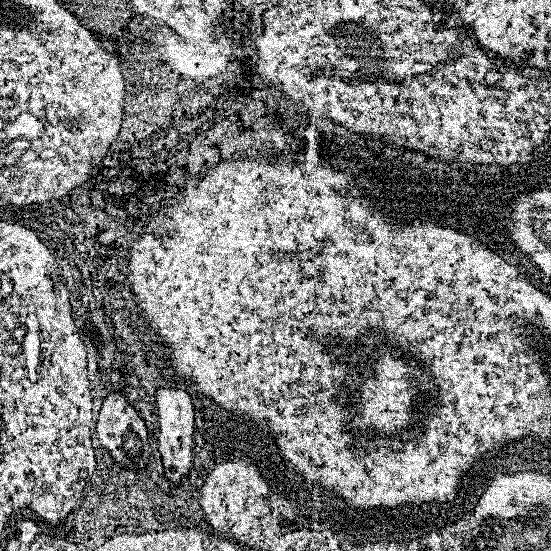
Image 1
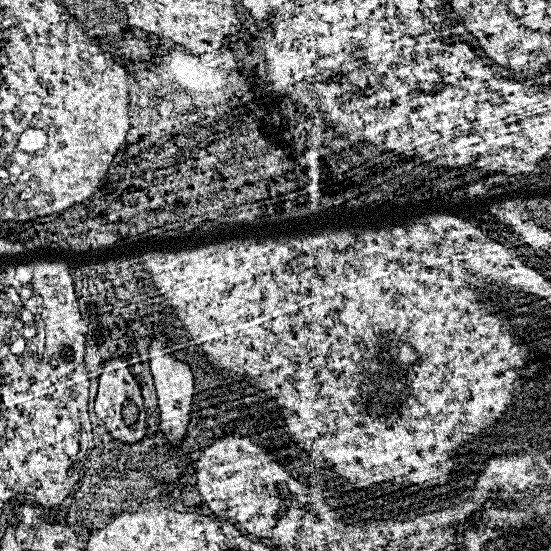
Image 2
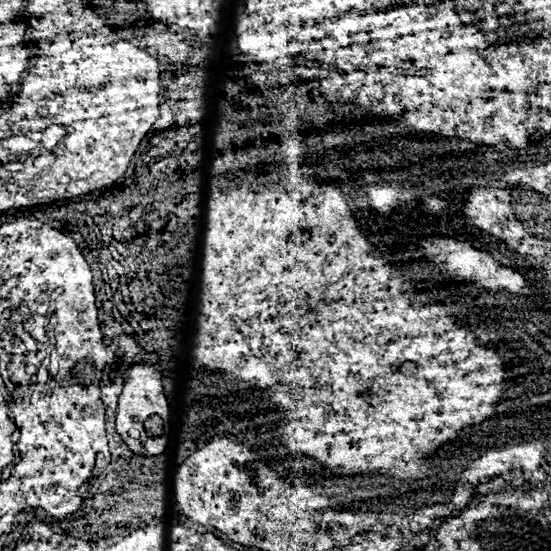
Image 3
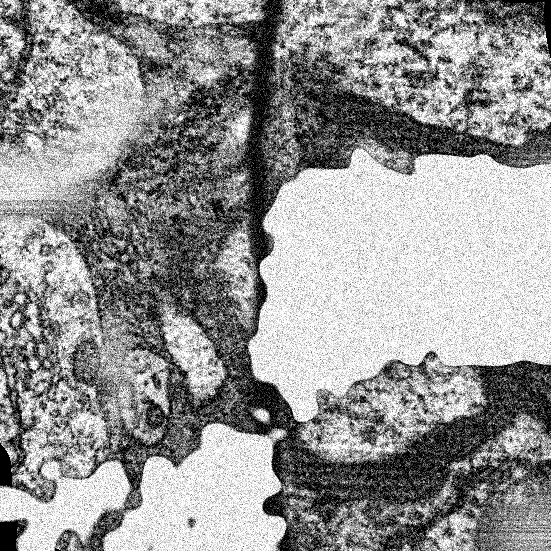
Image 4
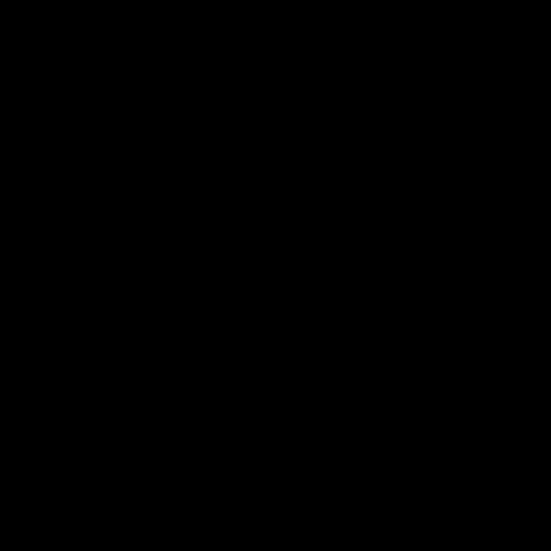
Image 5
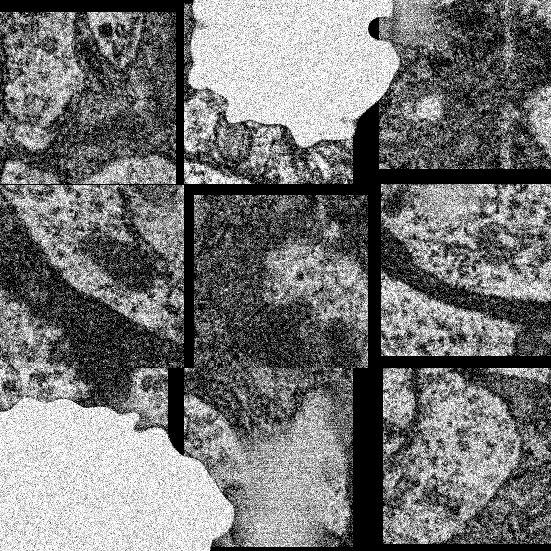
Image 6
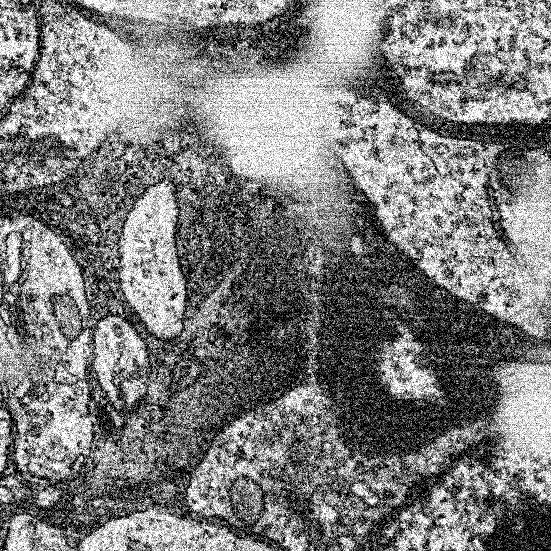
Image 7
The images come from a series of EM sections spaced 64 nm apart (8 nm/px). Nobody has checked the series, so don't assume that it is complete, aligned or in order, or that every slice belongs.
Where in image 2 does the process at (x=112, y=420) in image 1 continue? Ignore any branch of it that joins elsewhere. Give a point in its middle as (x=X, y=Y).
(x=116, y=384)

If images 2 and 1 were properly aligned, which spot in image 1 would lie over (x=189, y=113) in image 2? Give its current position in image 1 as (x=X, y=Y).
(x=188, y=96)

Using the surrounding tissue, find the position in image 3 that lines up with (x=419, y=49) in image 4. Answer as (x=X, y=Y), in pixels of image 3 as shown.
(x=419, y=47)

